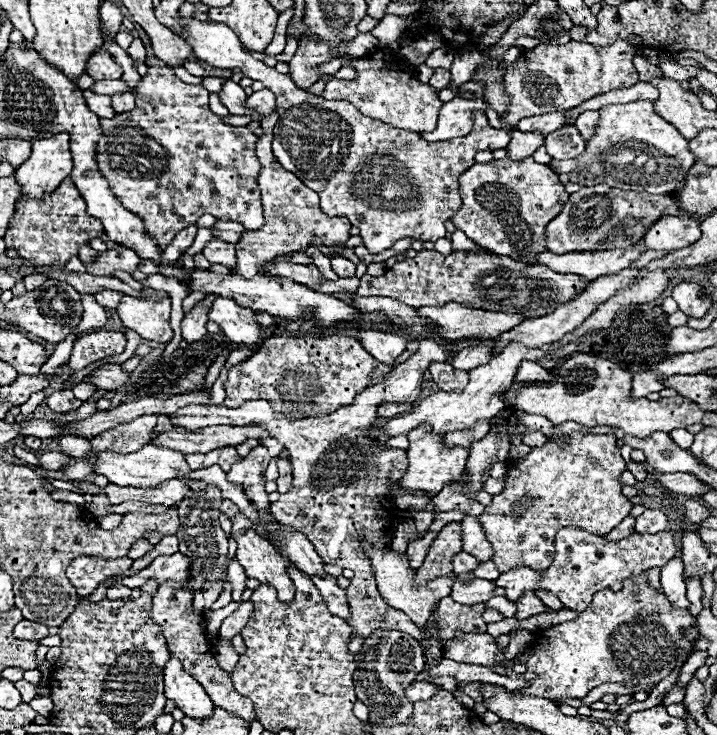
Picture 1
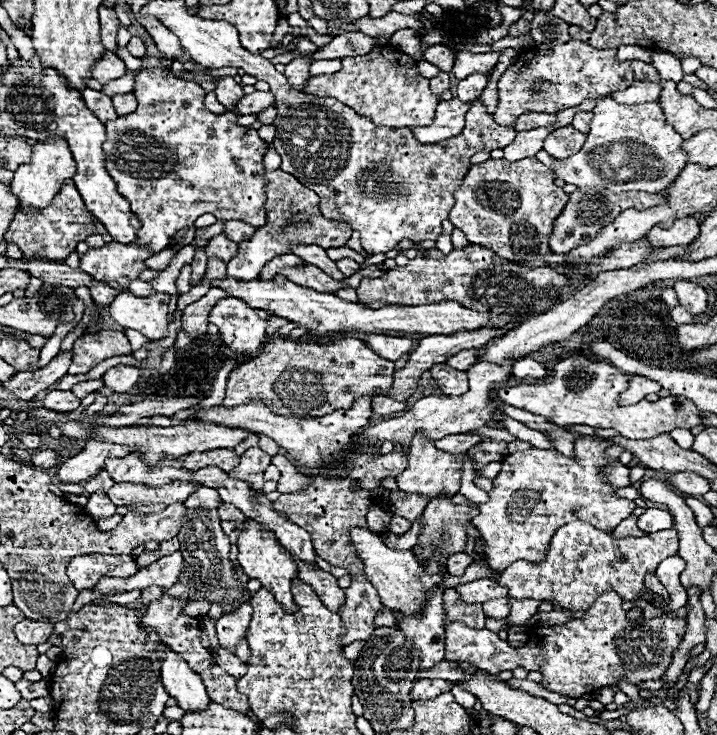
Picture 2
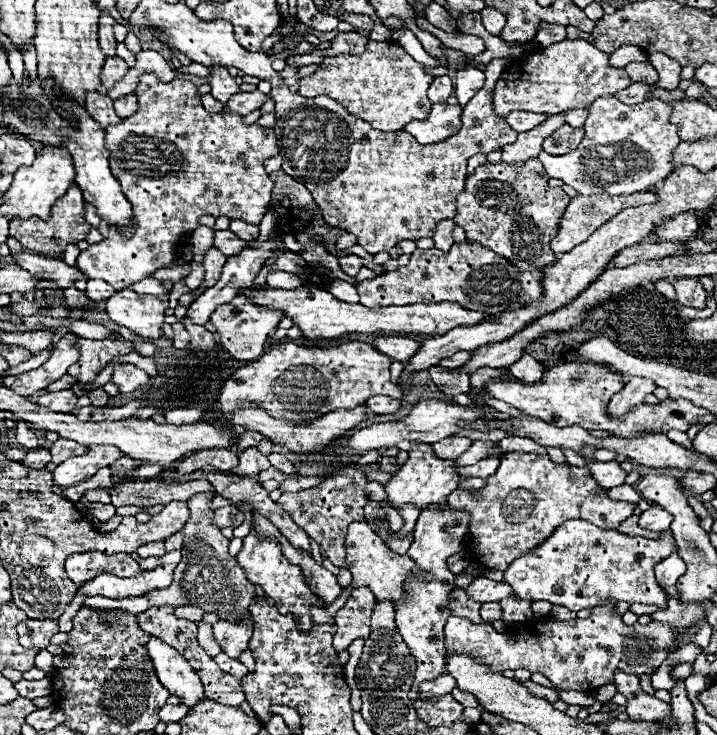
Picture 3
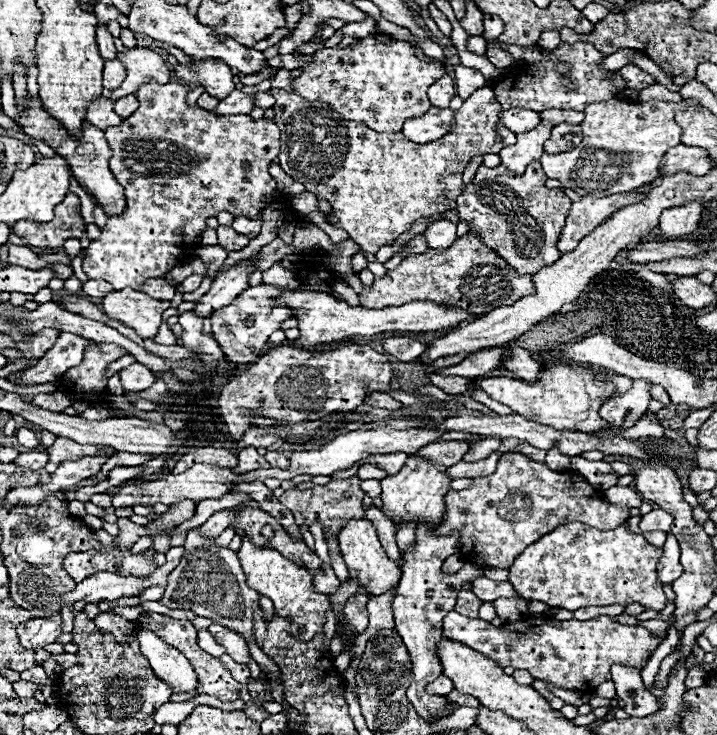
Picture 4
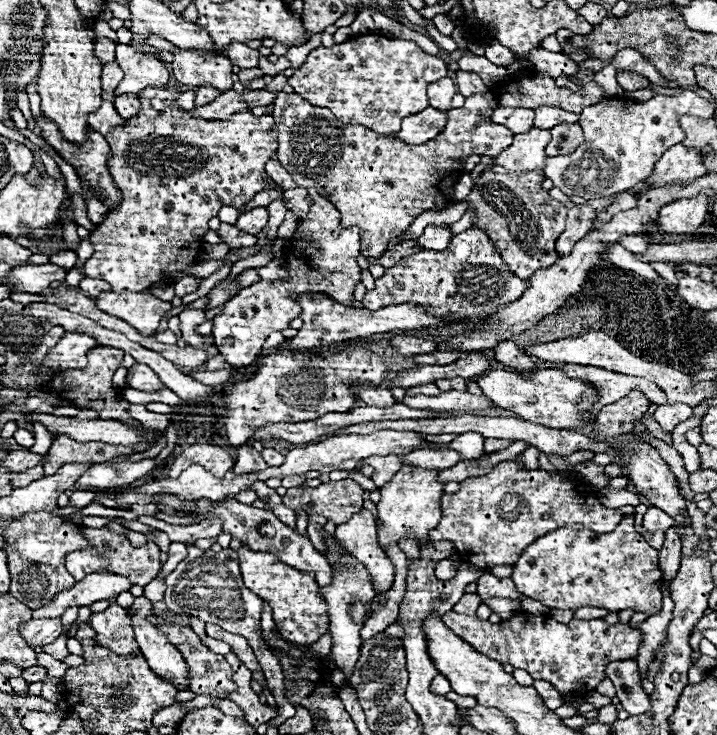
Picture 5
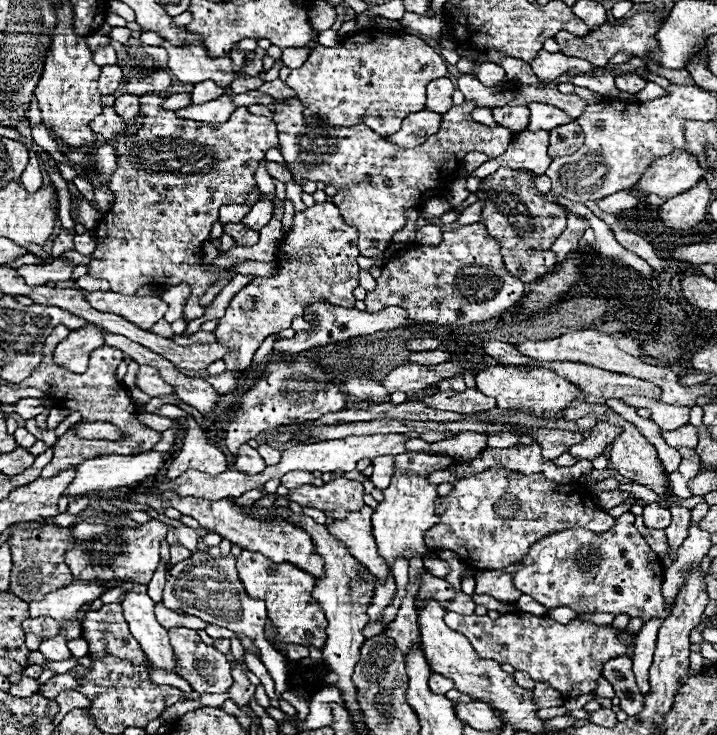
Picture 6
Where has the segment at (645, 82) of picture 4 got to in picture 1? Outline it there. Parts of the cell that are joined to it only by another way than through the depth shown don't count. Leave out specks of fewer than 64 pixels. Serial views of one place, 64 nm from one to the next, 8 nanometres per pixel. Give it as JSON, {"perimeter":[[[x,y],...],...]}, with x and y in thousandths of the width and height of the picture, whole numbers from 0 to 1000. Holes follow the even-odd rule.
{"perimeter":[[[884,76],[884,90],[890,95],[890,106],[895,112],[909,112],[909,106],[921,106],[923,103],[923,95],[918,90],[909,90],[904,87],[895,76]]]}

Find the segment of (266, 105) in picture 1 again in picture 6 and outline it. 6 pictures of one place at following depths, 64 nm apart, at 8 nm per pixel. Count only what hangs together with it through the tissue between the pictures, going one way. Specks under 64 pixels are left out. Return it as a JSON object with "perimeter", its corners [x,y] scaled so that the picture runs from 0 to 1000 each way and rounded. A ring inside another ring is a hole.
{"perimeter":[[[310,131],[304,136],[293,136],[287,141],[265,141],[259,147],[243,150],[248,161],[262,161],[262,163],[273,163],[273,166],[290,166],[290,169],[307,169],[315,166],[324,155],[324,150],[329,150],[326,139],[321,131]]]}

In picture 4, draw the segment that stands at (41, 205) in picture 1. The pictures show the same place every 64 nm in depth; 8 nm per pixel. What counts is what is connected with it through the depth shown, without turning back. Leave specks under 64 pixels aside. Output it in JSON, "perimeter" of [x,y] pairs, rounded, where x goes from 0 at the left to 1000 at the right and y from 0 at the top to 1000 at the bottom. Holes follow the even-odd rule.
{"perimeter":[[[100,261],[92,264],[89,275],[78,280],[75,299],[64,305],[50,302],[22,302],[17,307],[17,316],[22,321],[31,321],[36,327],[36,335],[42,337],[84,337],[95,324],[112,324],[120,313],[117,299],[112,294],[112,269]]]}

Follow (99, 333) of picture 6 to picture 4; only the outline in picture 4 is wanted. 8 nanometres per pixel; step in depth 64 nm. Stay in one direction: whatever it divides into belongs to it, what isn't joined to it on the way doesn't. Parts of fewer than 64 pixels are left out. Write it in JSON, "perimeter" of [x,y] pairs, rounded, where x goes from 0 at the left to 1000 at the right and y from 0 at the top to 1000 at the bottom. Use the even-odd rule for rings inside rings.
{"perimeter":[[[86,452],[78,468],[61,482],[61,487],[53,490],[47,501],[39,501],[33,509],[28,509],[31,522],[28,525],[42,525],[42,522],[64,522],[64,520],[78,520],[84,512],[103,501],[112,498],[117,490],[117,476],[126,468],[126,463]]]}

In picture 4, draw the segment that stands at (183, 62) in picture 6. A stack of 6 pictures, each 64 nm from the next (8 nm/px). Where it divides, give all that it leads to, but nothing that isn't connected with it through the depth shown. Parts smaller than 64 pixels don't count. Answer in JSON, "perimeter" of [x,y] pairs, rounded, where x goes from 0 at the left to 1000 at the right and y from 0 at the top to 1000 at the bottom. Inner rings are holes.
{"perimeter":[[[265,79],[262,87],[245,87],[243,101],[257,114],[276,114],[285,120],[298,120],[296,131],[304,136],[318,131],[326,122],[324,101],[315,84],[307,82],[273,82]]]}

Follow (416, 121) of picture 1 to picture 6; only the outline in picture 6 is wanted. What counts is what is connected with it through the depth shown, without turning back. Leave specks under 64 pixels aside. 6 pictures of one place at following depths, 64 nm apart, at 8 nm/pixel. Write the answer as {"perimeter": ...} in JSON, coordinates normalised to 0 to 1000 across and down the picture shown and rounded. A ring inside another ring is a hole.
{"perimeter":[[[497,44],[463,65],[444,63],[418,93],[404,95],[399,117],[413,122],[416,136],[424,139],[430,166],[446,163],[466,174],[505,166],[524,182],[544,185],[558,177],[569,155],[591,147],[597,112],[622,98],[619,79],[583,49]]]}

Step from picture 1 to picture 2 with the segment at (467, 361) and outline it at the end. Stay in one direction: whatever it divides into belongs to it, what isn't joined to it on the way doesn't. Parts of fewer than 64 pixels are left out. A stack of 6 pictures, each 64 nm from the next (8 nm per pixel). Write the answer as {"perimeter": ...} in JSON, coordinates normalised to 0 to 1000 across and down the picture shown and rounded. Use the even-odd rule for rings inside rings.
{"perimeter":[[[642,476],[642,482],[633,482],[630,487],[622,490],[625,498],[636,498],[636,503],[653,503],[664,495],[667,476]]]}

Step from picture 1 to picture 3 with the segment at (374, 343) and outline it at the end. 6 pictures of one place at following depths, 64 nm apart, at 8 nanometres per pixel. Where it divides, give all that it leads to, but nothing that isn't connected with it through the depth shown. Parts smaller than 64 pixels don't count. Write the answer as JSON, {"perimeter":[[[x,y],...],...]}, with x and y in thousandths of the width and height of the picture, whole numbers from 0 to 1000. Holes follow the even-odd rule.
{"perimeter":[[[530,457],[524,460],[524,476],[530,476],[547,490],[569,493],[586,476],[586,465],[572,460],[558,460],[558,457],[538,457],[538,460]]]}

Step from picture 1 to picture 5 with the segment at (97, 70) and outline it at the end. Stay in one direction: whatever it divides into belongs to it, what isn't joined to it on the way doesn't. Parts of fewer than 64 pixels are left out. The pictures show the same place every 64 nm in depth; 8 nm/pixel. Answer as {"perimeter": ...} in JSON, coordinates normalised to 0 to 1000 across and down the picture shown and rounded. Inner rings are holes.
{"perimeter":[[[162,84],[145,87],[145,93],[142,93],[142,122],[145,125],[159,125],[170,106],[173,106],[173,98],[167,95],[167,90]]]}

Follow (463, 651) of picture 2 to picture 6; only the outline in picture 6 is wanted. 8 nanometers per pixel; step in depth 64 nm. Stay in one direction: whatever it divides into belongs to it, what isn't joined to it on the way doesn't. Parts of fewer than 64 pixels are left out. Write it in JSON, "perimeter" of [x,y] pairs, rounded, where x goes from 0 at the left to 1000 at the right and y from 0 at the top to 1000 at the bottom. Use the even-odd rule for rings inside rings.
{"perimeter":[[[725,830],[700,835],[692,844],[683,838],[639,838],[622,833],[622,849],[658,873],[667,895],[714,903],[720,912],[736,914],[748,928],[762,928],[787,950],[803,950],[831,939],[831,925],[840,920],[840,903],[873,890],[873,879],[884,879],[887,868],[887,863],[879,863],[876,857],[862,863],[854,852],[831,852],[809,844],[798,844],[787,852],[764,838],[745,838]]]}

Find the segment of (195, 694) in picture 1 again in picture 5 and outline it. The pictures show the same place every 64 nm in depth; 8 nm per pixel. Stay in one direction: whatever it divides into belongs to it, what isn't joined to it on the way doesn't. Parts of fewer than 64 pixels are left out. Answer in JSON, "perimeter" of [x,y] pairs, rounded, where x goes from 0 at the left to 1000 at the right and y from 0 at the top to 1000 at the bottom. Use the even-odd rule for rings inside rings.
{"perimeter":[[[204,811],[187,814],[181,824],[187,835],[181,835],[181,846],[190,863],[190,873],[206,901],[206,906],[220,917],[243,925],[248,939],[262,939],[262,906],[254,890],[234,873],[232,863],[220,857],[220,852],[209,849],[209,838],[215,835],[212,819]]]}

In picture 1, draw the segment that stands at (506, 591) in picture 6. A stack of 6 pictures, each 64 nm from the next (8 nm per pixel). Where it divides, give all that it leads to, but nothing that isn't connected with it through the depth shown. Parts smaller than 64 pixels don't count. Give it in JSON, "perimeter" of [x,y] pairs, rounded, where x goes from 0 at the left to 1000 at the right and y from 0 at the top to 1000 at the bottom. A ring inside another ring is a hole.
{"perimeter":[[[633,784],[636,792],[630,797],[630,814],[642,822],[667,822],[681,819],[686,811],[703,811],[703,803],[697,803],[686,789],[658,786],[653,792],[644,792],[644,784]]]}

